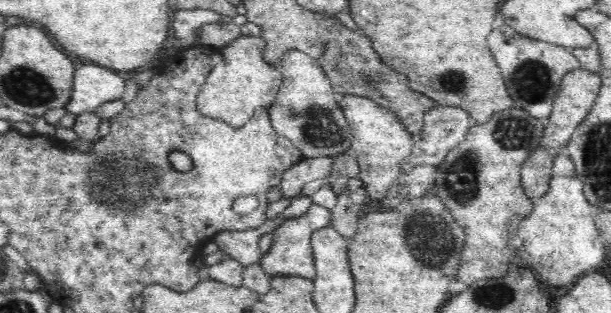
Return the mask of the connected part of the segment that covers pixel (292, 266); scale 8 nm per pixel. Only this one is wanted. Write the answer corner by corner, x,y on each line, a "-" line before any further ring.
316,204
298,218
285,220
272,234
273,243
267,253
263,253
259,262
268,276
276,274
300,275
302,278
313,279
316,276
315,258
311,243
312,234
317,230
330,226
331,210

